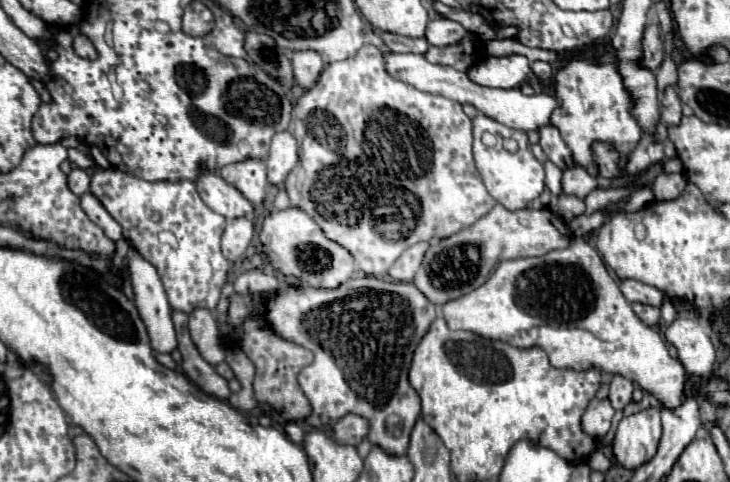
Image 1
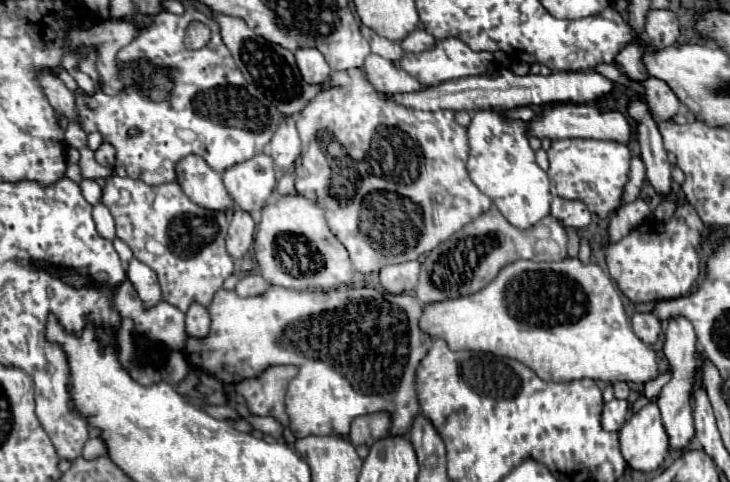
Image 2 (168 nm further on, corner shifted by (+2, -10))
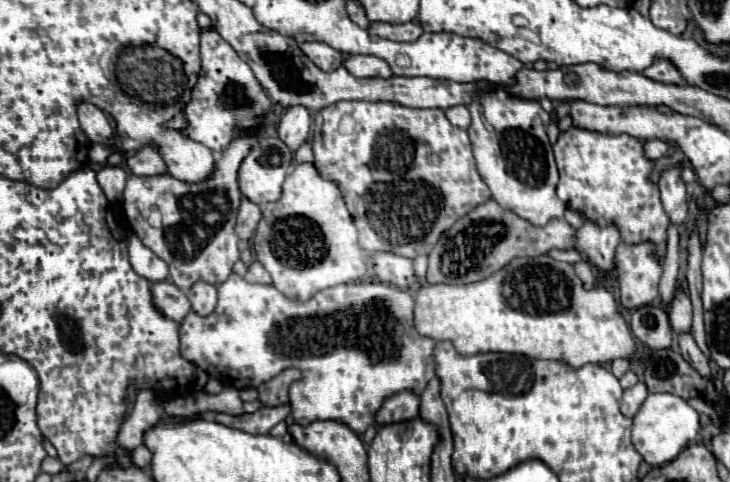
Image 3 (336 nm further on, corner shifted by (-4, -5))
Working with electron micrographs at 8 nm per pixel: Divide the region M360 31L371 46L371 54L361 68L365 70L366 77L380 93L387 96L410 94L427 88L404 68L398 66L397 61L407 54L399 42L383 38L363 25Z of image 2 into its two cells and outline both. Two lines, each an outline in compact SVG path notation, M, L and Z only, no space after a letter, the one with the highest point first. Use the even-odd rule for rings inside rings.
M361 25L360 31L362 37L366 39L371 46L371 53L378 54L381 58L387 58L387 60L392 60L397 63L406 56L406 52L402 49L402 46L399 42L393 42L393 40L388 40L388 38L383 38L373 32L371 28Z
M378 54L368 55L361 68L365 70L372 85L383 95L410 94L427 88L397 63L381 58Z

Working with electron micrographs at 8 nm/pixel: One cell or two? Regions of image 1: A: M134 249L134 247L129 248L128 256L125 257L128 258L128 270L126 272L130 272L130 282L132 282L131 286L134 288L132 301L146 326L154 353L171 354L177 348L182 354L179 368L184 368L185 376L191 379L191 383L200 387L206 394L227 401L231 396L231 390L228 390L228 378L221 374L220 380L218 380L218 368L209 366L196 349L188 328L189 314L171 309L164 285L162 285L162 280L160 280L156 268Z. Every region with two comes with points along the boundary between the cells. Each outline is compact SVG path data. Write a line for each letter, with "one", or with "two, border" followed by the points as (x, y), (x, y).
A: two, border (172, 309), (170, 319), (173, 323), (177, 347)

